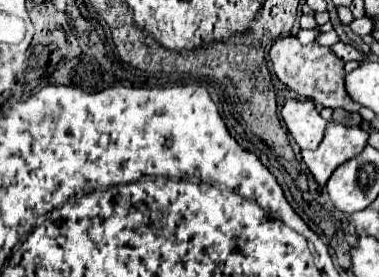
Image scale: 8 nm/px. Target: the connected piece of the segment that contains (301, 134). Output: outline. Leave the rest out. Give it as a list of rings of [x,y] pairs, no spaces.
[[[284,99],[282,103],[282,121],[288,133],[294,137],[300,149],[314,149],[322,141],[324,127],[328,121],[320,117],[310,99]]]

